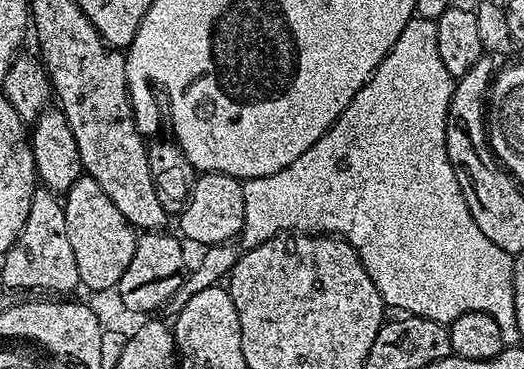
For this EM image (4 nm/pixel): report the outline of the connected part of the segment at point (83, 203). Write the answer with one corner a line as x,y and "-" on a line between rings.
83,174
70,186
69,191
64,195
64,206
66,208
66,220
68,221
68,242
72,244
72,254
76,257
76,269
80,269
80,284
87,287
87,292
104,289
117,288
120,277
124,277
124,269
132,262
132,253
136,253
136,241
138,235
130,222
108,201
108,193
96,185
91,175

